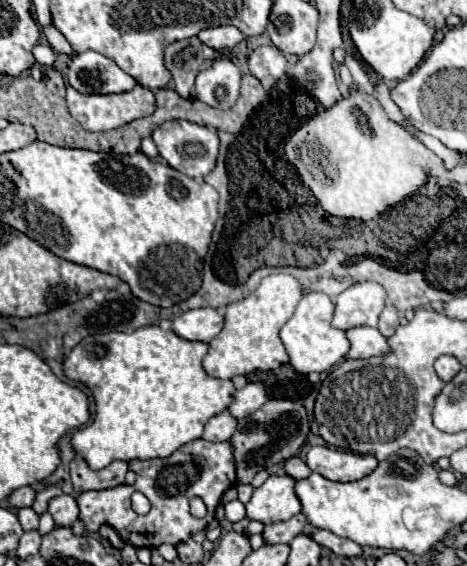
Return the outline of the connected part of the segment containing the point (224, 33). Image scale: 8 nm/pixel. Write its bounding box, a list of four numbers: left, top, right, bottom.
[198,25,244,49]

